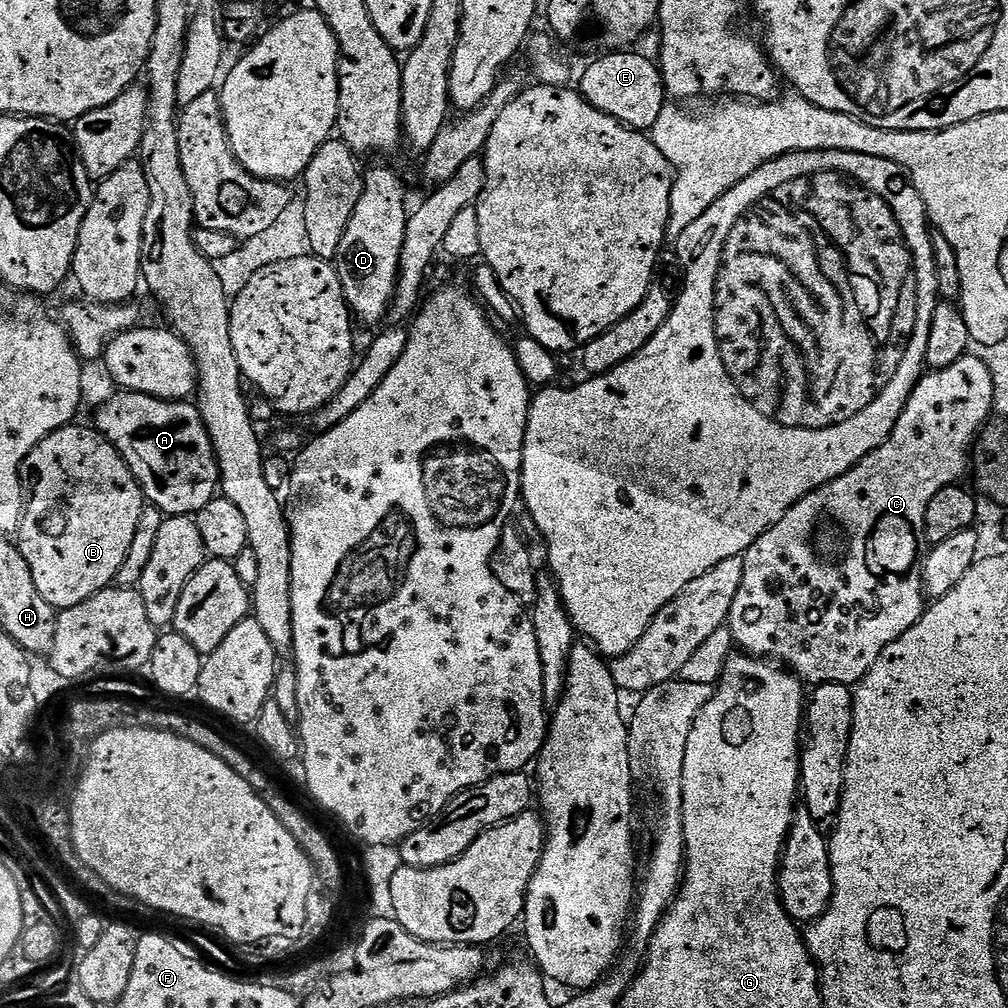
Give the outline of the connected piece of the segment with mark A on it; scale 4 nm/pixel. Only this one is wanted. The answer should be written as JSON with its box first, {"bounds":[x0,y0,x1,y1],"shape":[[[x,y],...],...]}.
{"bounds":[94,391,220,517],"shape":[[[117,391],[117,396],[112,396],[100,409],[96,412],[96,421],[94,427],[101,436],[105,436],[108,441],[120,452],[120,457],[128,463],[128,469],[134,474],[134,478],[138,482],[138,486],[144,492],[144,499],[149,504],[164,513],[165,517],[170,516],[190,516],[195,517],[196,513],[202,511],[210,501],[217,499],[218,489],[220,487],[220,464],[216,460],[216,451],[212,445],[210,434],[206,430],[206,426],[200,417],[200,410],[195,403],[188,400],[163,400],[162,398],[154,398],[150,394],[142,394],[141,392]]]}

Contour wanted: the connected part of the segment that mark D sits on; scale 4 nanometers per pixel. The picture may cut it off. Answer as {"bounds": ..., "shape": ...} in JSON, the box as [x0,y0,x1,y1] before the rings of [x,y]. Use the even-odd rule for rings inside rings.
{"bounds":[334,164,410,324],"shape":[[[376,164],[363,173],[363,178],[364,189],[354,206],[354,214],[350,214],[334,263],[349,311],[359,323],[376,324],[387,317],[396,292],[410,208],[404,205],[404,184],[394,169]]]}

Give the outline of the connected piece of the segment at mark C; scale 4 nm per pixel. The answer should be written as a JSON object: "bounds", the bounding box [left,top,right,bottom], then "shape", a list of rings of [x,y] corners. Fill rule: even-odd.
{"bounds":[726,354,994,686],"shape":[[[976,354],[962,357],[958,362],[954,362],[954,366],[946,366],[946,370],[925,371],[921,375],[920,381],[912,387],[912,393],[906,402],[906,410],[902,410],[902,418],[898,418],[898,426],[894,426],[890,438],[886,438],[883,446],[871,452],[861,464],[855,464],[846,474],[834,478],[834,482],[806,494],[806,498],[802,498],[784,515],[782,522],[778,522],[770,530],[766,530],[766,534],[762,534],[758,538],[758,542],[754,542],[754,546],[750,546],[744,553],[745,573],[742,574],[742,584],[738,587],[738,594],[734,597],[726,623],[727,628],[732,631],[735,647],[741,653],[779,662],[786,666],[793,676],[797,676],[808,686],[818,684],[855,686],[859,684],[874,666],[874,662],[878,662],[882,650],[886,650],[886,646],[890,646],[890,642],[902,638],[902,634],[906,634],[906,630],[913,628],[925,614],[926,595],[921,576],[922,550],[920,552],[920,544],[925,543],[926,506],[930,506],[930,498],[934,498],[934,494],[938,494],[938,490],[953,487],[959,481],[956,479],[964,471],[966,473],[969,471],[970,453],[977,436],[989,423],[988,415],[993,415],[994,402],[994,378],[991,376],[986,362],[980,360]]]}

